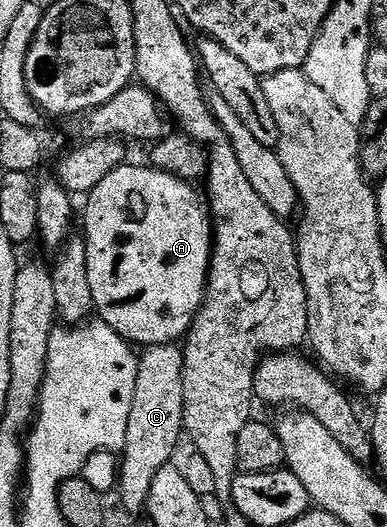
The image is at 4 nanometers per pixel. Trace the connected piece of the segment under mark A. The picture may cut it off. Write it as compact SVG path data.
M124 164L118 166L113 172L109 172L109 176L105 176L105 180L101 180L101 184L97 184L97 188L93 188L85 198L85 202L87 202L85 241L87 255L89 256L89 285L93 288L95 314L102 322L109 324L109 328L117 331L126 342L130 342L136 347L146 348L166 342L175 344L186 339L203 303L203 296L207 292L207 274L211 271L211 251L213 249L213 219L205 205L204 195L200 191L198 194L192 183L182 182L177 176L173 176L164 170L157 170L150 164L144 164L144 166L131 165Z

